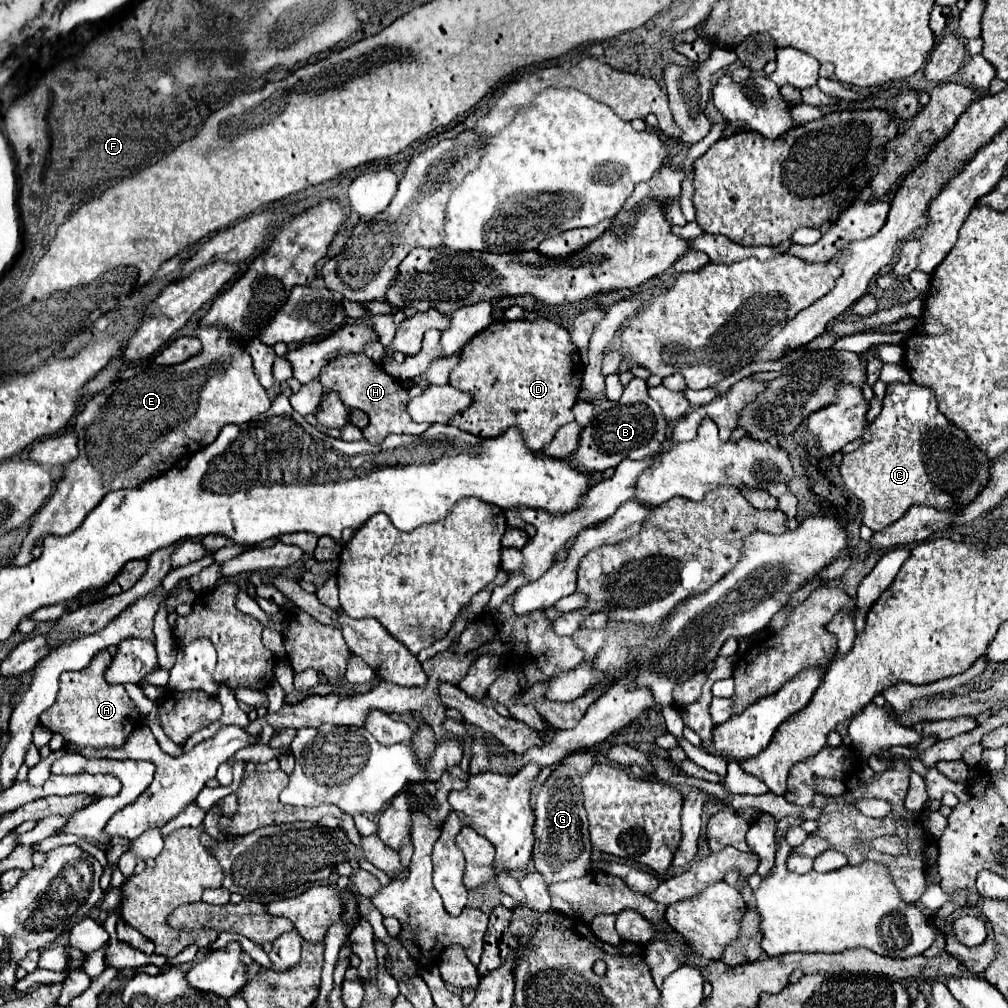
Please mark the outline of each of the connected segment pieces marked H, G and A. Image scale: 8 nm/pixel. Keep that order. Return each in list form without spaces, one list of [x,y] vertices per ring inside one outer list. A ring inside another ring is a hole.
[[[365,354],[337,356],[321,370],[319,380],[321,380],[325,392],[335,390],[339,394],[339,398],[343,400],[343,404],[349,406],[350,409],[363,410],[369,416],[369,426],[363,430],[363,434],[371,444],[383,442],[385,436],[389,436],[389,434],[421,436],[429,428],[429,424],[417,424],[411,420],[407,410],[401,408],[401,404],[409,398],[407,390],[403,390],[397,384],[397,380],[393,376],[389,376],[383,368],[377,368],[373,364],[373,360],[367,358]]]
[[[585,750],[573,752],[559,766],[553,768],[551,776],[541,786],[535,798],[535,846],[533,846],[533,866],[545,878],[545,884],[581,878],[591,866],[591,842],[587,830],[587,818],[583,808],[583,794],[579,786],[579,774],[589,772],[595,764],[599,752]]]
[[[103,650],[87,668],[79,672],[63,672],[57,700],[41,714],[41,724],[77,746],[121,748],[127,742],[127,736],[135,732],[141,712],[135,708],[135,702],[129,698],[123,686],[107,684],[103,676],[103,672],[107,672],[107,664],[111,664],[111,654]]]

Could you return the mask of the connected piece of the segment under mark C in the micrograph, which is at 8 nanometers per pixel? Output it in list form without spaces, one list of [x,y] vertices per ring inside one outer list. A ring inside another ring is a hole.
[[[889,384],[881,414],[871,424],[871,440],[859,450],[849,452],[841,460],[841,476],[847,490],[863,502],[863,524],[873,532],[899,520],[911,506],[933,506],[935,510],[953,510],[967,506],[989,482],[989,456],[979,446],[937,410],[937,400],[931,388],[909,384]]]

